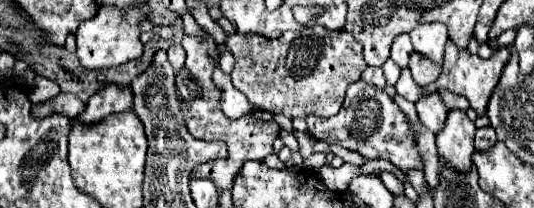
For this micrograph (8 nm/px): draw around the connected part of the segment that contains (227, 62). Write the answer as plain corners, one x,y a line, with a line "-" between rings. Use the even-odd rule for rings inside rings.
218,45
220,47
220,69
226,73
226,75
230,75
230,71
232,71
232,65
234,65
234,57
232,57
232,53
230,53
230,49
226,49
226,45

